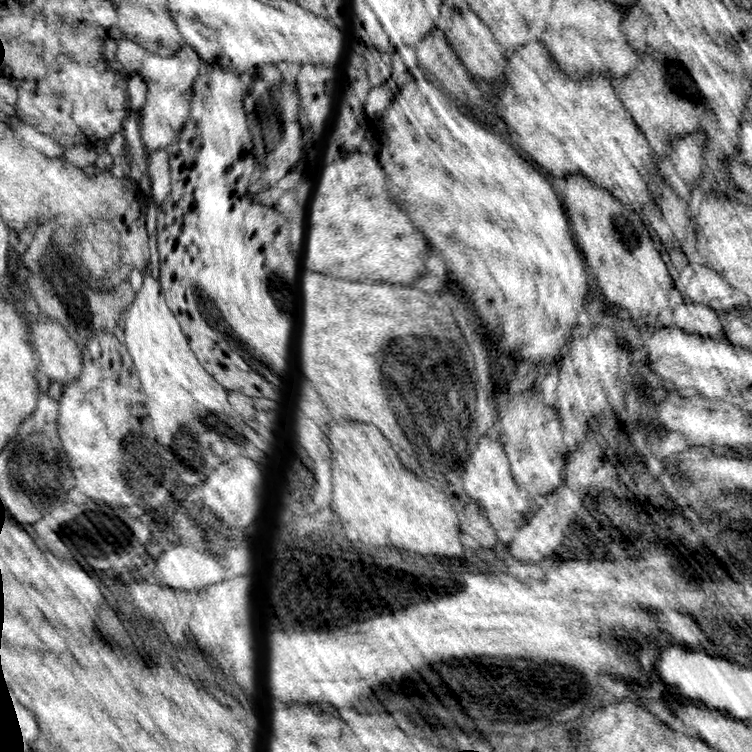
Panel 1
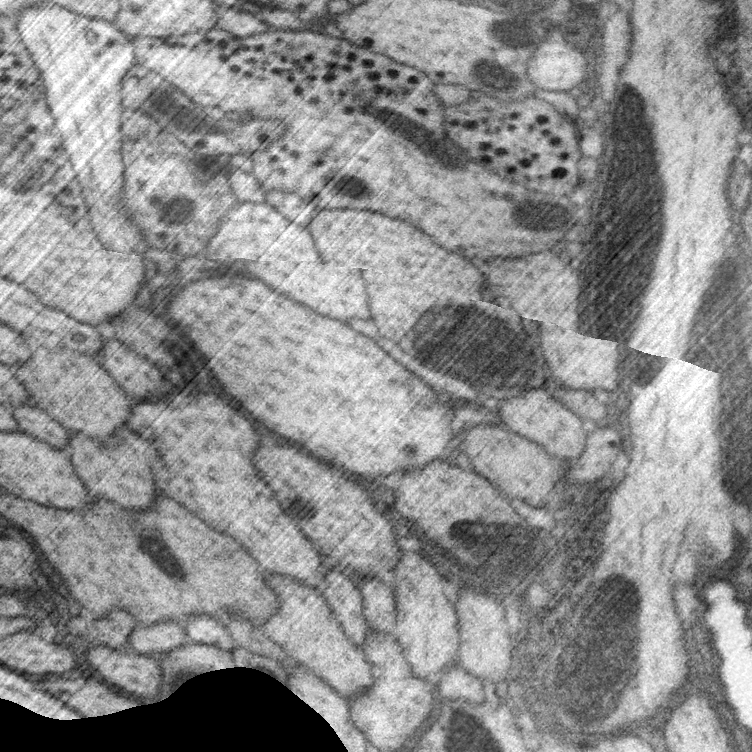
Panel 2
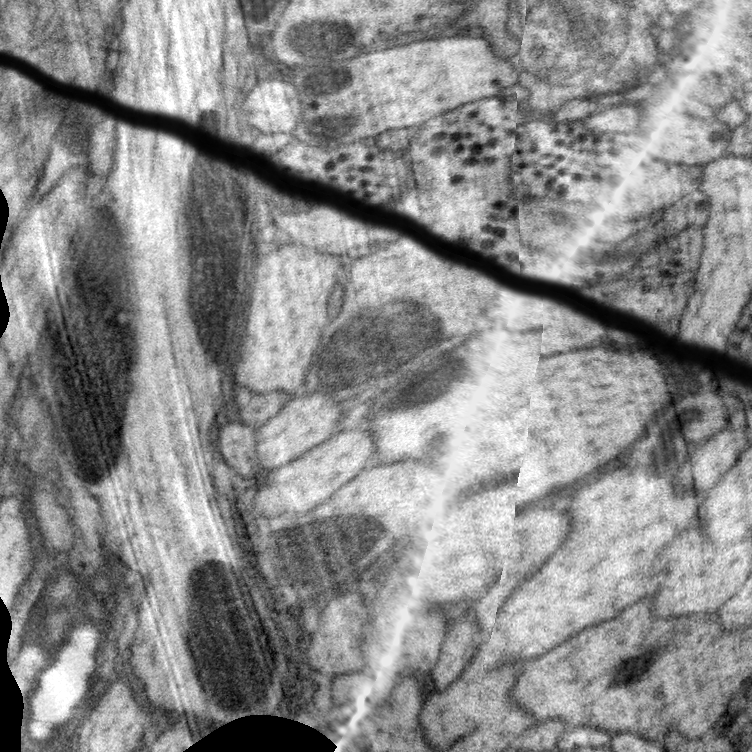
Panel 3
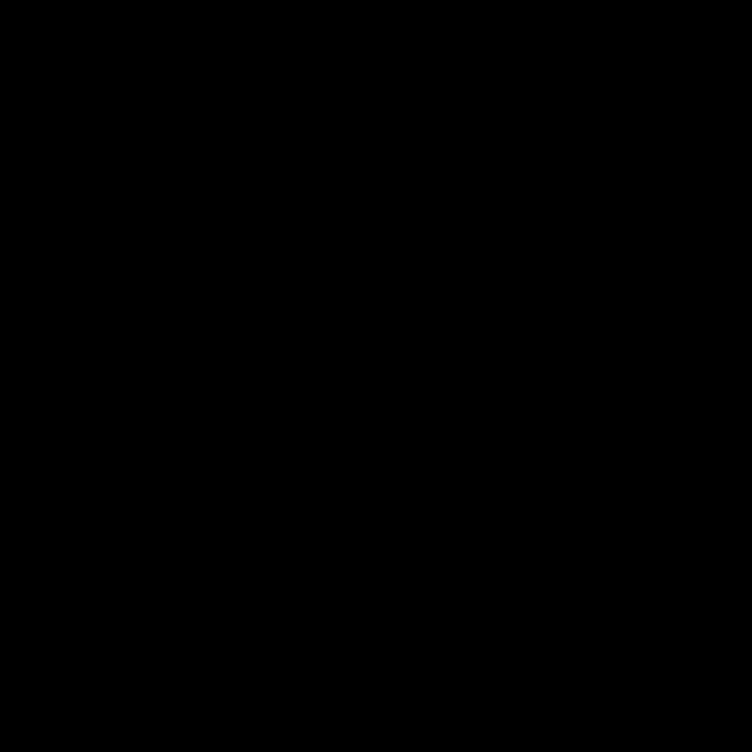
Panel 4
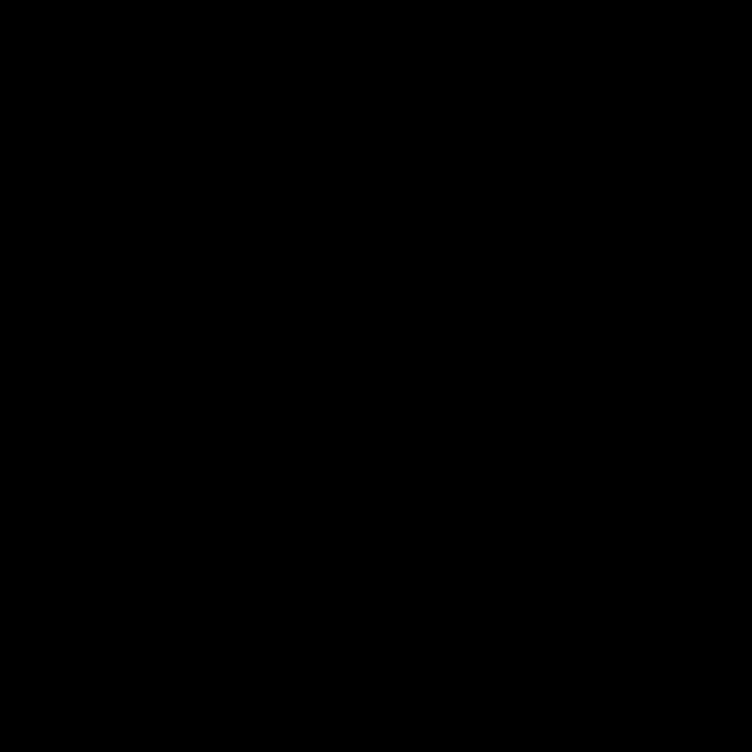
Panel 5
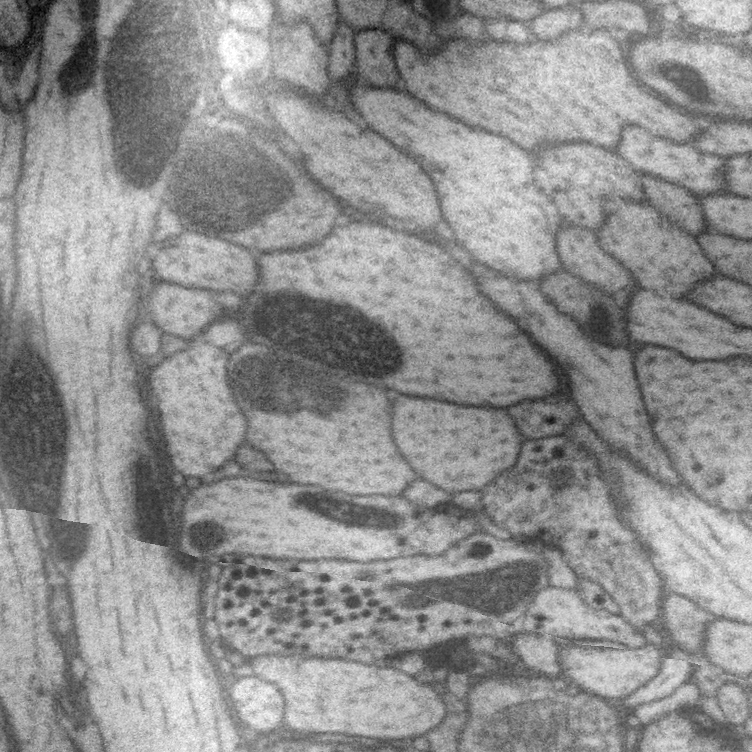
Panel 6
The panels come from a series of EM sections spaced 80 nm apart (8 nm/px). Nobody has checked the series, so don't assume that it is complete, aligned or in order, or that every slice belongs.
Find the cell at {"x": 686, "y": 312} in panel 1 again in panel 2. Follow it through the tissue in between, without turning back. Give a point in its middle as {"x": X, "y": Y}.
{"x": 378, "y": 608}

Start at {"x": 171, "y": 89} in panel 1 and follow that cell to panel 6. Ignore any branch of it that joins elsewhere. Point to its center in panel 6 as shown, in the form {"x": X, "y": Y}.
{"x": 607, "y": 672}

